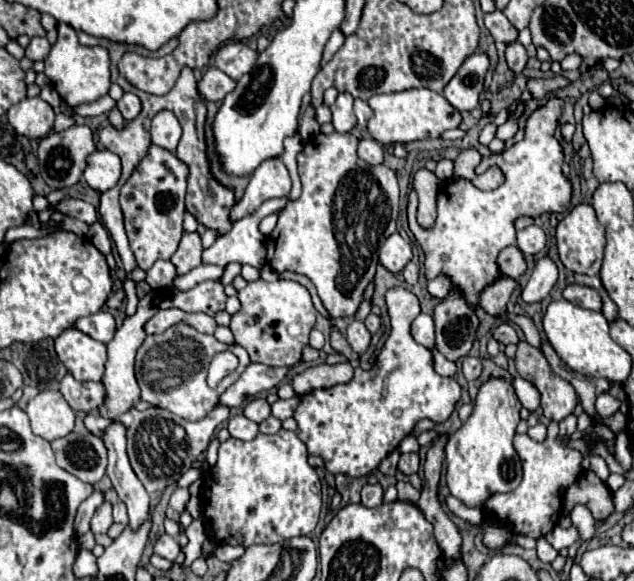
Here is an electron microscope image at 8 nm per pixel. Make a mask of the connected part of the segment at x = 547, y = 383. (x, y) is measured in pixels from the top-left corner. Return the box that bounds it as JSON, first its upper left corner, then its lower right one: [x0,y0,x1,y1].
[514,340,578,422]

